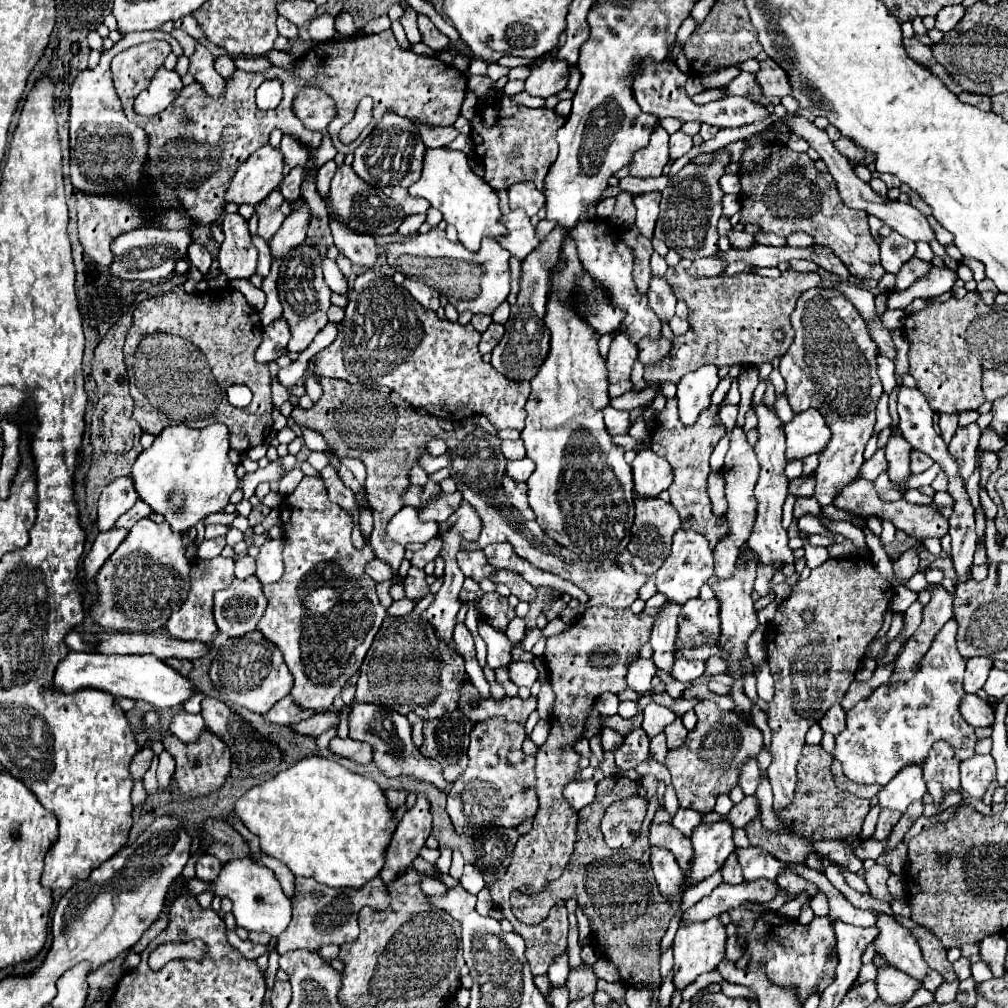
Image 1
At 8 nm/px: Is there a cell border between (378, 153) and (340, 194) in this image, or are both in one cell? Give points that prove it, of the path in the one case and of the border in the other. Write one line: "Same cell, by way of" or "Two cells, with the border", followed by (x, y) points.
Two cells, with the border (352, 166), (355, 173), (363, 181), (379, 188), (385, 195), (393, 198), (405, 210), (406, 215)

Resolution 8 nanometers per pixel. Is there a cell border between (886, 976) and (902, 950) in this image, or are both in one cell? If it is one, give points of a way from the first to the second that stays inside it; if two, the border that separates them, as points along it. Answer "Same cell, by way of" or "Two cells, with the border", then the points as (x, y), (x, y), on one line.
Two cells, with the border (886, 964), (895, 966), (899, 971), (903, 971), (903, 973), (907, 973), (913, 979), (920, 981), (921, 988)

